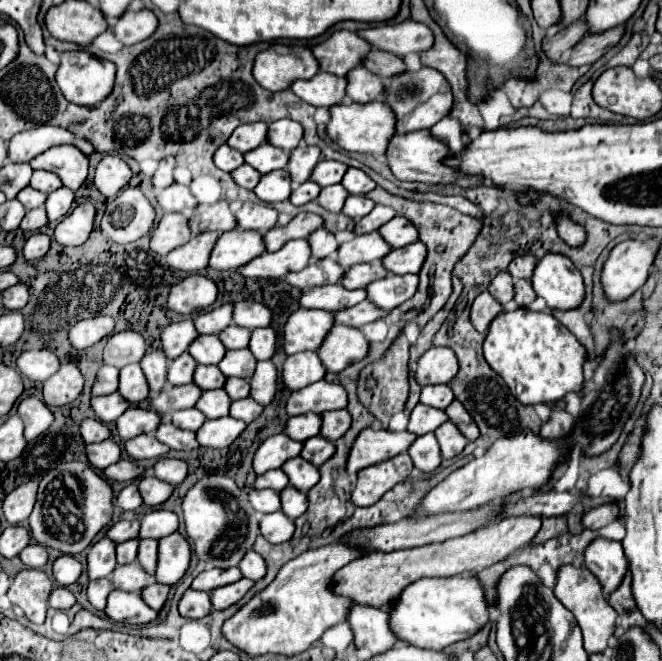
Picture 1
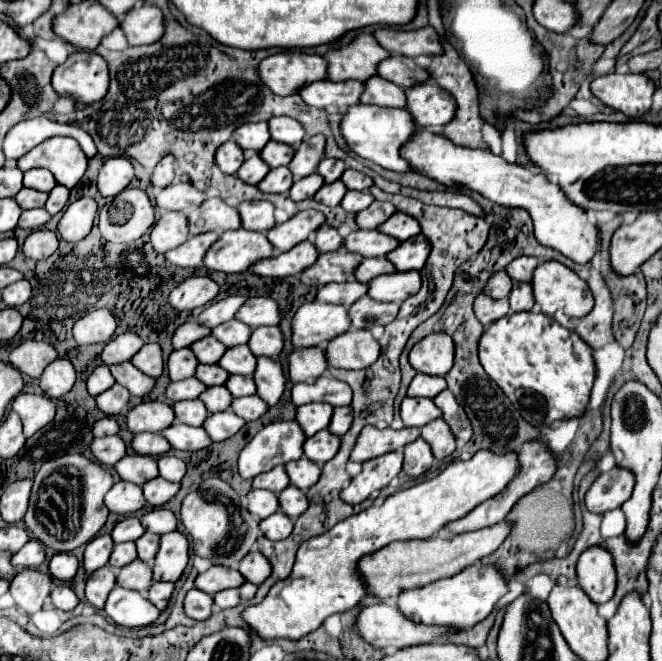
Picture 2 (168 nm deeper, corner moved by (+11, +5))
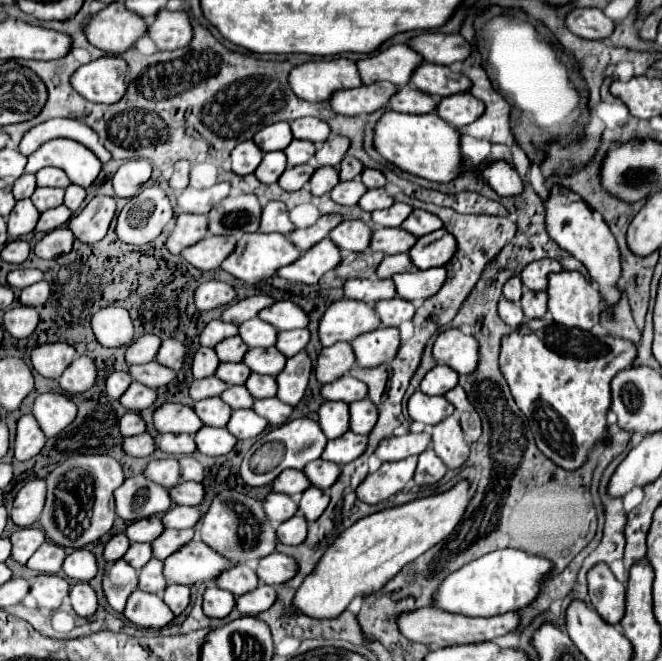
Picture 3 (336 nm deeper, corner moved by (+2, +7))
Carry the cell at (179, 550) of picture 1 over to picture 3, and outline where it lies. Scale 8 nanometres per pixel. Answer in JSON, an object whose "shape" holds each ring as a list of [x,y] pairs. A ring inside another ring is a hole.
{"shape":[[[194,539],[192,543],[188,543],[188,547],[182,547],[164,561],[164,575],[168,583],[190,587],[204,581],[216,581],[218,575],[230,567],[234,567],[230,559],[206,547],[206,543],[202,543],[200,539]]]}

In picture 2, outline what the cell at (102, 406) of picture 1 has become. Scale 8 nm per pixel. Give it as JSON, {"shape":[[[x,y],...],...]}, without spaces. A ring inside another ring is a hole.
{"shape":[[[115,383],[111,389],[99,393],[95,397],[97,407],[105,413],[105,415],[119,415],[123,409],[127,409],[129,403],[129,391],[125,387],[121,387],[119,383]]]}

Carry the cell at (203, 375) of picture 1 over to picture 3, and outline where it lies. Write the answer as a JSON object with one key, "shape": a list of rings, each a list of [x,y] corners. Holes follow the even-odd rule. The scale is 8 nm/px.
{"shape":[[[220,363],[216,375],[228,385],[244,385],[250,377],[250,369],[244,363]]]}

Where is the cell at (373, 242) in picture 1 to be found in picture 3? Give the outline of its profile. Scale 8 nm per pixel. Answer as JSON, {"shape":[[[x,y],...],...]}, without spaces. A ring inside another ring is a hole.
{"shape":[[[378,227],[372,235],[370,251],[382,251],[386,255],[408,253],[414,243],[416,243],[416,237],[412,233],[400,229],[400,227],[394,227],[394,229]]]}

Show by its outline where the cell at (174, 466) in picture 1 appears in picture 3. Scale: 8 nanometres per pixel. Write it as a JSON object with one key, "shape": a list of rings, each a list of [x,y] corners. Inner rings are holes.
{"shape":[[[190,455],[180,457],[180,467],[182,467],[182,481],[204,481],[204,467]]]}

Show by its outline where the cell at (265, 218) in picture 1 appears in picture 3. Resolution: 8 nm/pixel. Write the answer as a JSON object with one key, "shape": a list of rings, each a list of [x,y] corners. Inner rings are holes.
{"shape":[[[270,201],[262,209],[262,221],[260,221],[260,231],[262,233],[282,233],[288,235],[294,231],[294,225],[288,217],[286,205],[280,201]]]}

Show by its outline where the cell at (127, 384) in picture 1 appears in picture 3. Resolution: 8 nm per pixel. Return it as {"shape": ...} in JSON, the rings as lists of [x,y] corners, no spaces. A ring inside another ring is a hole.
{"shape":[[[150,361],[144,365],[130,365],[130,375],[142,385],[158,389],[162,385],[168,385],[176,377],[176,371],[160,365],[158,361]]]}

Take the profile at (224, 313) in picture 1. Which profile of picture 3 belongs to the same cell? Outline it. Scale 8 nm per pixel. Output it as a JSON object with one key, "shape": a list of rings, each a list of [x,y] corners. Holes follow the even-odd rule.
{"shape":[[[252,295],[252,297],[238,301],[238,303],[228,305],[222,313],[222,319],[228,321],[228,323],[240,325],[240,323],[256,317],[262,309],[266,309],[270,305],[274,305],[274,299],[270,295]]]}

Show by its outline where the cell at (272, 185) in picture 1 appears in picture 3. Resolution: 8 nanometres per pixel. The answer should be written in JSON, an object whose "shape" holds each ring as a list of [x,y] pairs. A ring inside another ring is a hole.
{"shape":[[[308,163],[290,167],[290,169],[286,169],[286,171],[282,173],[282,177],[278,179],[278,185],[280,185],[282,189],[286,189],[286,191],[298,191],[298,189],[302,189],[304,183],[312,177],[312,173],[314,173],[314,169],[312,169]]]}

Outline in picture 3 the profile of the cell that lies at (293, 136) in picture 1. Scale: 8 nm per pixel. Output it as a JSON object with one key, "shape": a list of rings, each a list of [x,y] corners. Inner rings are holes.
{"shape":[[[302,117],[290,123],[294,139],[308,139],[314,143],[324,143],[330,135],[330,127],[326,121],[316,117]]]}

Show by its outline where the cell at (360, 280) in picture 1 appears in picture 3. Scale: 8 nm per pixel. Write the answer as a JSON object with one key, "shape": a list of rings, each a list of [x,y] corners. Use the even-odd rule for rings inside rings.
{"shape":[[[398,253],[398,255],[388,255],[384,257],[384,261],[380,263],[376,275],[380,279],[388,279],[396,273],[408,273],[412,271],[412,261],[410,261],[410,255],[408,253]]]}

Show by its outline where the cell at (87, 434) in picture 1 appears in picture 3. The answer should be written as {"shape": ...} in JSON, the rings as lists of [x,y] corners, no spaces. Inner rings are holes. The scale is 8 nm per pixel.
{"shape":[[[128,411],[122,419],[120,419],[120,433],[124,437],[132,437],[132,435],[140,435],[146,431],[146,423],[138,413]]]}

